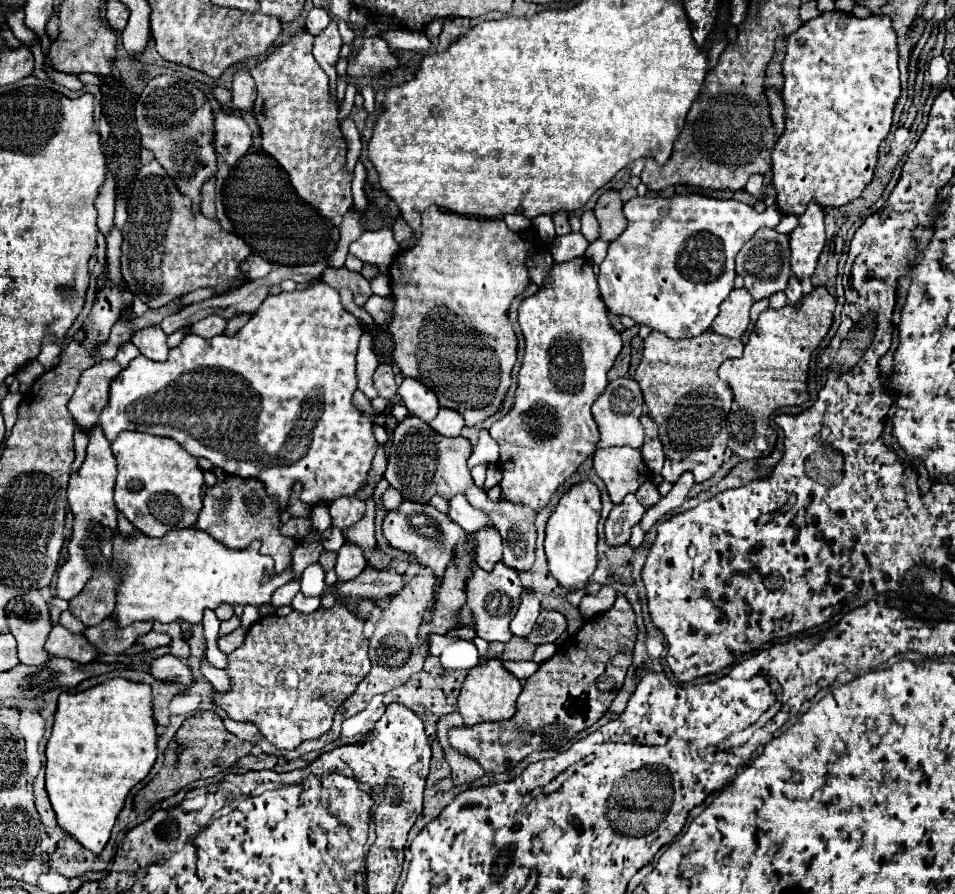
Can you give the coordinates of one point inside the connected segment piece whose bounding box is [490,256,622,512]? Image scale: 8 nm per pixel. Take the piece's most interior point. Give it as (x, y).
(570, 344)

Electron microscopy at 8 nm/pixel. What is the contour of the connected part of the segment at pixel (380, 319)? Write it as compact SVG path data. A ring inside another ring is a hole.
M372 296L364 308L371 316L374 316L374 320L380 326L388 326L392 320L392 314L394 314L394 300L392 300L392 296Z

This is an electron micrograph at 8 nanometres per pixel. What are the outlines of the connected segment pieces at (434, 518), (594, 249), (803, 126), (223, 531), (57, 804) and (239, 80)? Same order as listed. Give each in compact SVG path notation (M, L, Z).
M402 500L396 510L390 510L386 514L382 522L382 534L392 548L418 556L420 562L430 566L436 576L444 574L448 560L452 560L452 550L458 542L464 542L464 530L456 522L452 522L448 514L438 512L434 506L422 506L410 500Z
M596 240L596 244L590 244L588 250L586 250L586 258L592 262L592 264L600 264L606 256L606 250L608 250L608 242L602 242L602 240Z
M824 12L804 22L786 38L784 70L784 104L786 128L772 152L774 186L778 190L776 204L782 214L802 216L810 200L818 200L824 208L840 208L858 198L870 184L878 148L890 132L892 110L900 96L898 80L898 44L888 16L854 18L844 12Z
M226 476L224 482L216 482L216 486L206 490L204 506L196 520L196 528L206 530L212 538L220 540L230 548L248 548L252 540L262 542L262 552L272 556L276 562L276 572L284 572L288 564L292 564L292 550L298 544L294 538L286 538L280 534L280 512L276 512L276 500L272 500L264 492L264 484L258 480L240 480L236 476Z
M112 678L84 692L62 692L58 698L52 736L46 746L46 792L60 828L76 838L86 850L100 856L112 826L124 808L128 792L152 770L158 756L156 720L152 716L152 688L148 684Z
M238 70L234 74L232 100L238 110L252 110L252 104L256 100L256 88L248 70Z

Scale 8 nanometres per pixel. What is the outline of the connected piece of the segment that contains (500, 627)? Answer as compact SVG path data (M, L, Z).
M498 562L492 572L484 572L482 568L474 566L474 576L466 586L468 594L466 606L474 612L476 634L486 642L510 642L510 638L514 636L510 630L510 622L516 616L524 592L526 588L522 586L518 574L512 572L512 568L506 568L502 562Z

